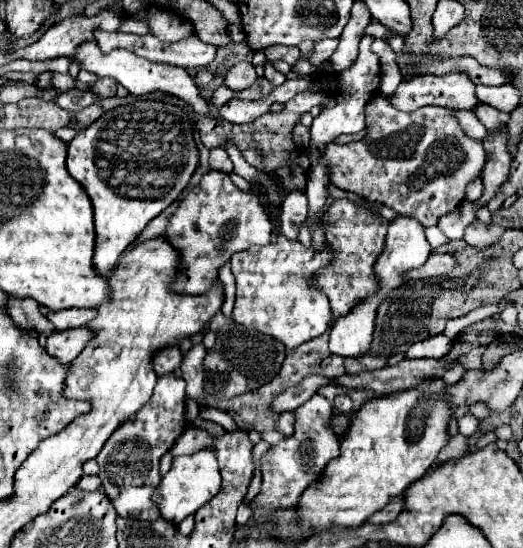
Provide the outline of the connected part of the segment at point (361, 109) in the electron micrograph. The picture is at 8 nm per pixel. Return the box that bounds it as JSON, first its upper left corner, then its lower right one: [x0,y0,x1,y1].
[311,36,381,148]

